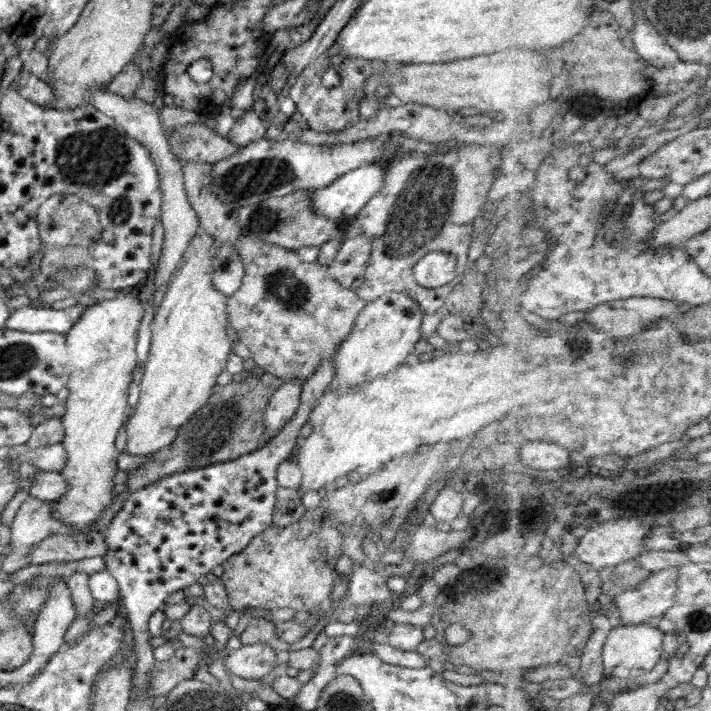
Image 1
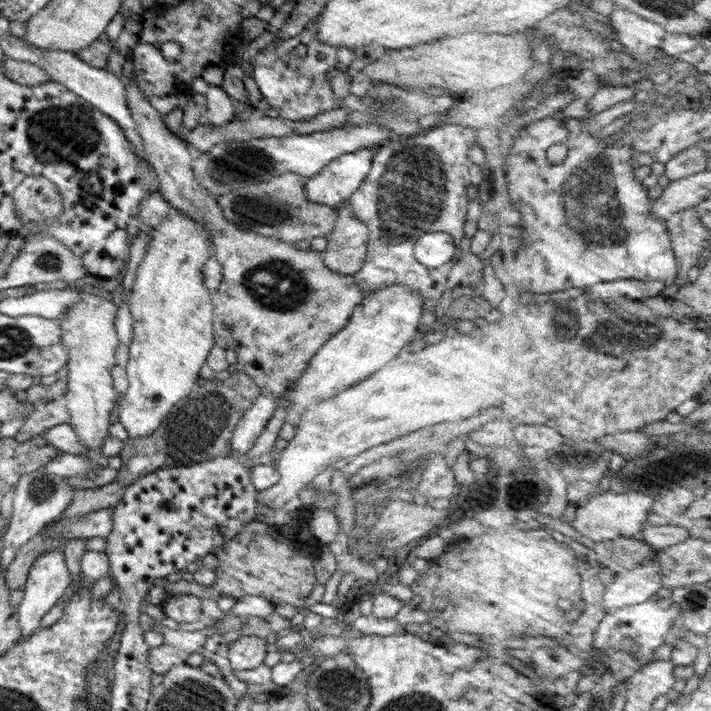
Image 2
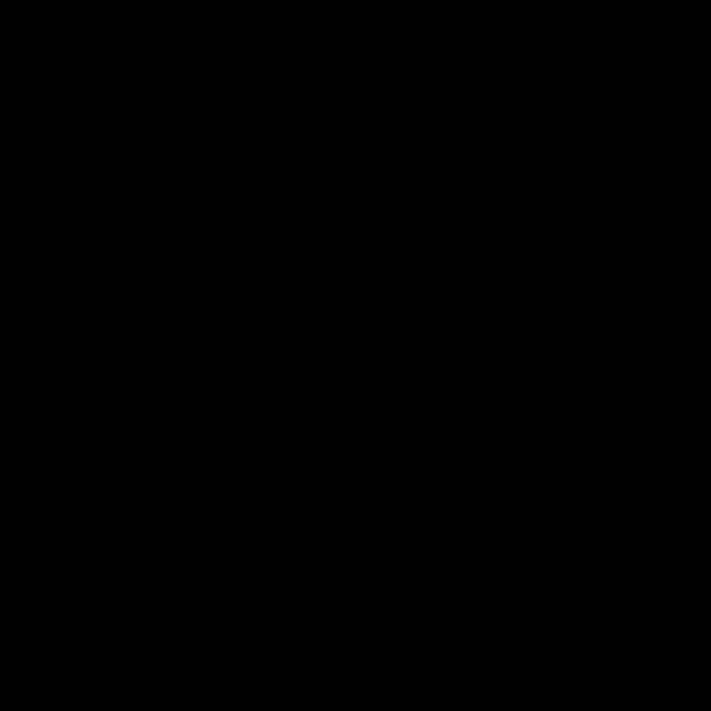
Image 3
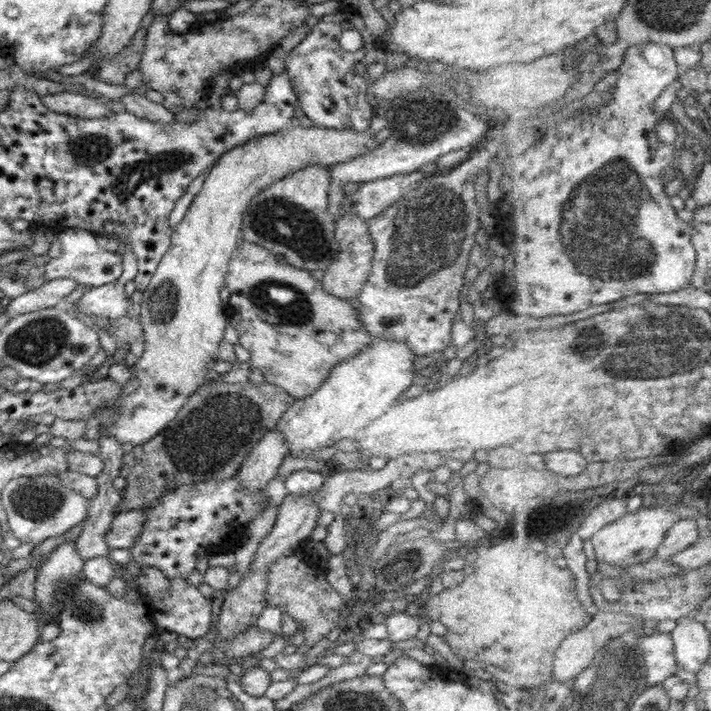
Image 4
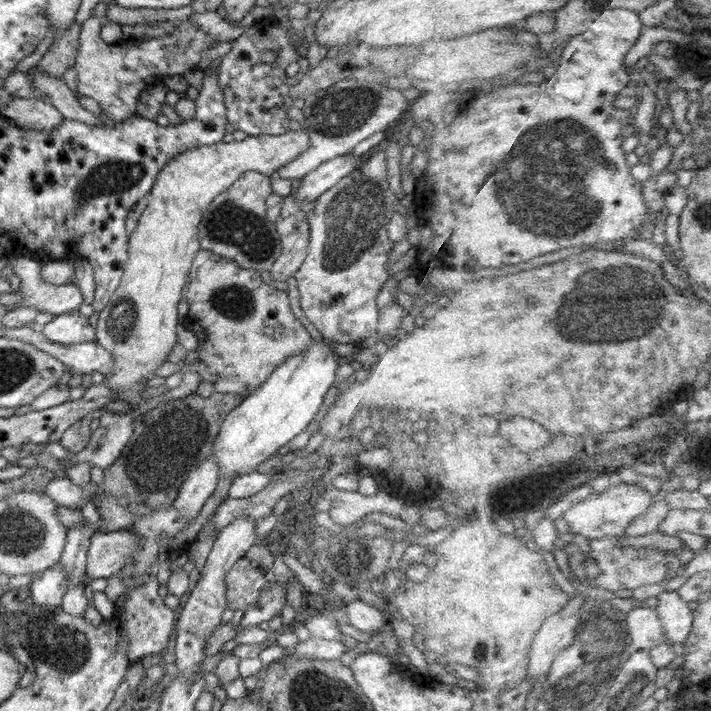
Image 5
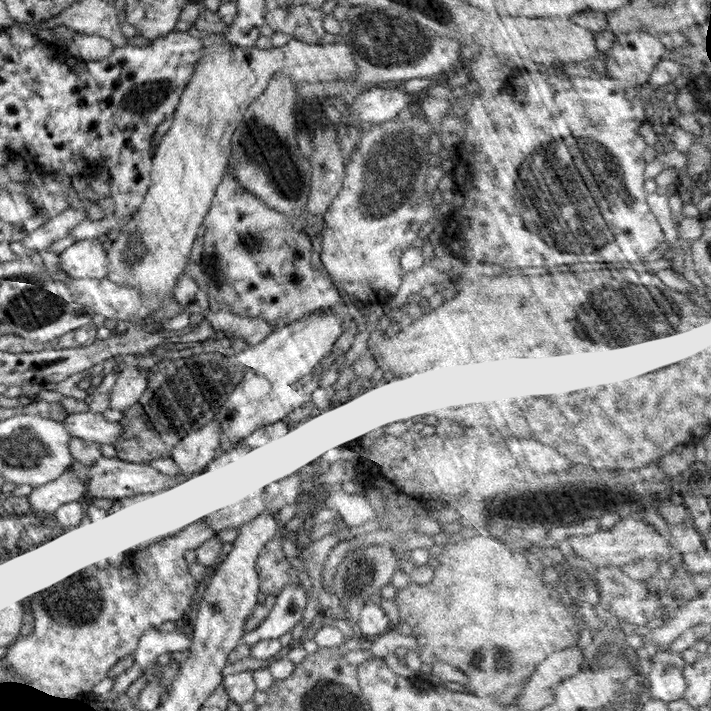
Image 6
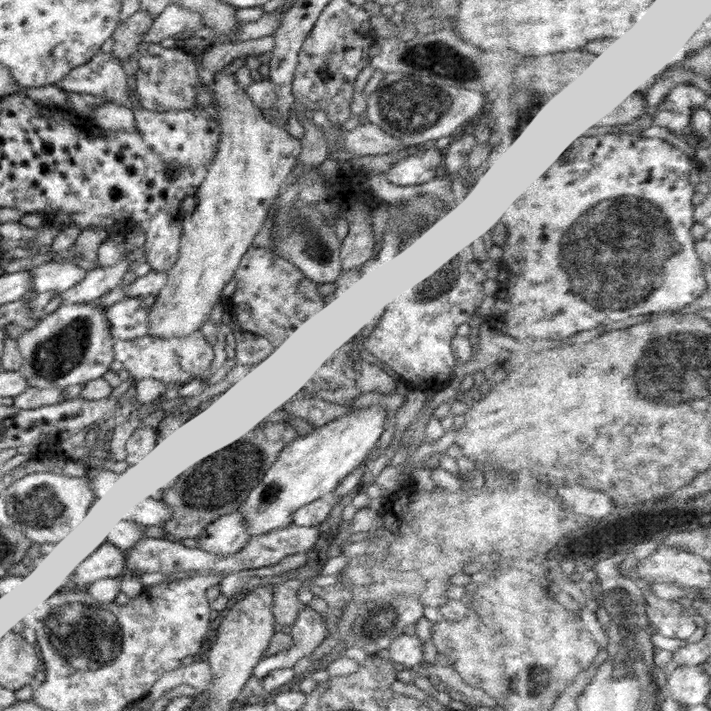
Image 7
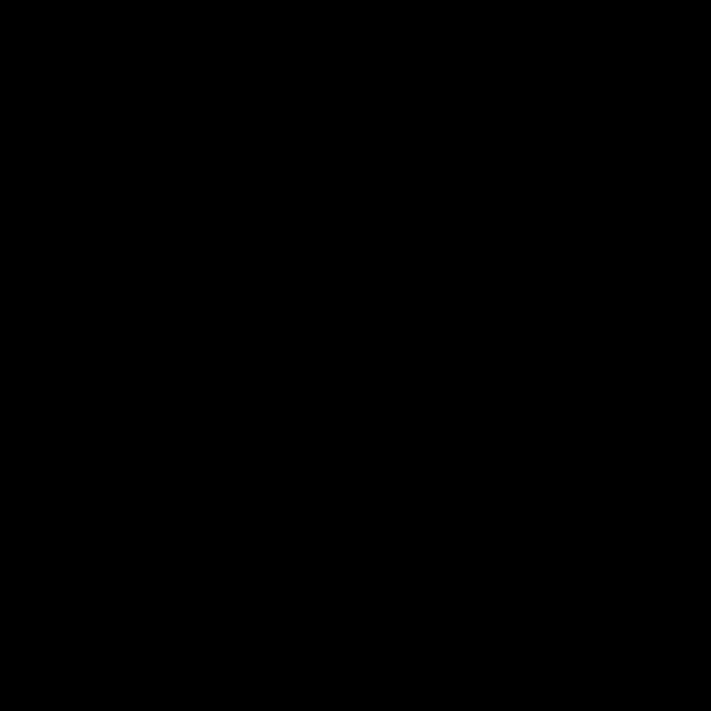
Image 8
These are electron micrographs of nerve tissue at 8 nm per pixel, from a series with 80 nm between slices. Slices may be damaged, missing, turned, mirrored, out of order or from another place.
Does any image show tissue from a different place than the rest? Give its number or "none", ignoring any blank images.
none

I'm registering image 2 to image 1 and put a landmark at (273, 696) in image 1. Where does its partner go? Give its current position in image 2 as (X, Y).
(268, 684)

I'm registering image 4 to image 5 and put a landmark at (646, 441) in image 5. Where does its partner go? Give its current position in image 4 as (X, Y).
(685, 466)

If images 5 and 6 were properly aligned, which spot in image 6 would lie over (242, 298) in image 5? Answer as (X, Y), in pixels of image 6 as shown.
(264, 239)

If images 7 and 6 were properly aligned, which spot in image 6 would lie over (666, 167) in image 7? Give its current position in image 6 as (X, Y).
(620, 114)

